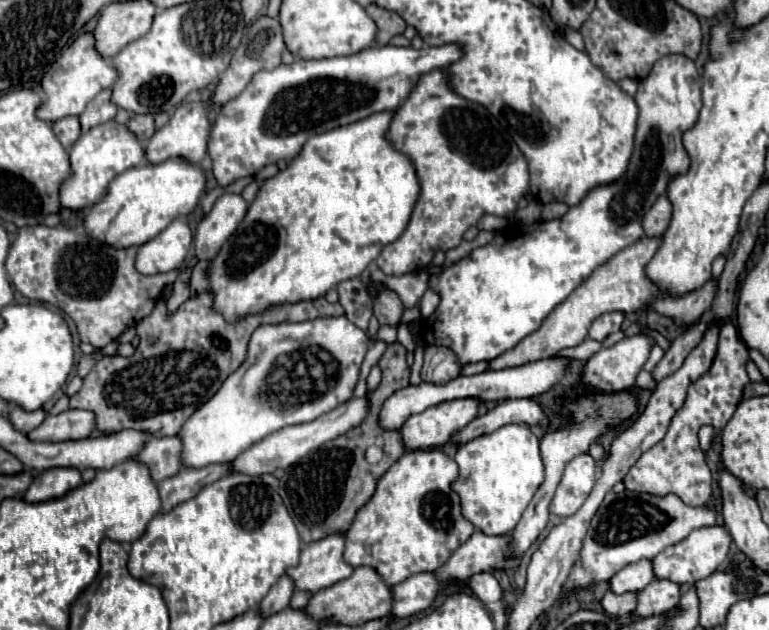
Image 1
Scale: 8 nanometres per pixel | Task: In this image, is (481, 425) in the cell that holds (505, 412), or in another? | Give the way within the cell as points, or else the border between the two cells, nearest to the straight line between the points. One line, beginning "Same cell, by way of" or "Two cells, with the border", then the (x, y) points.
Same cell, by way of (498, 414)

